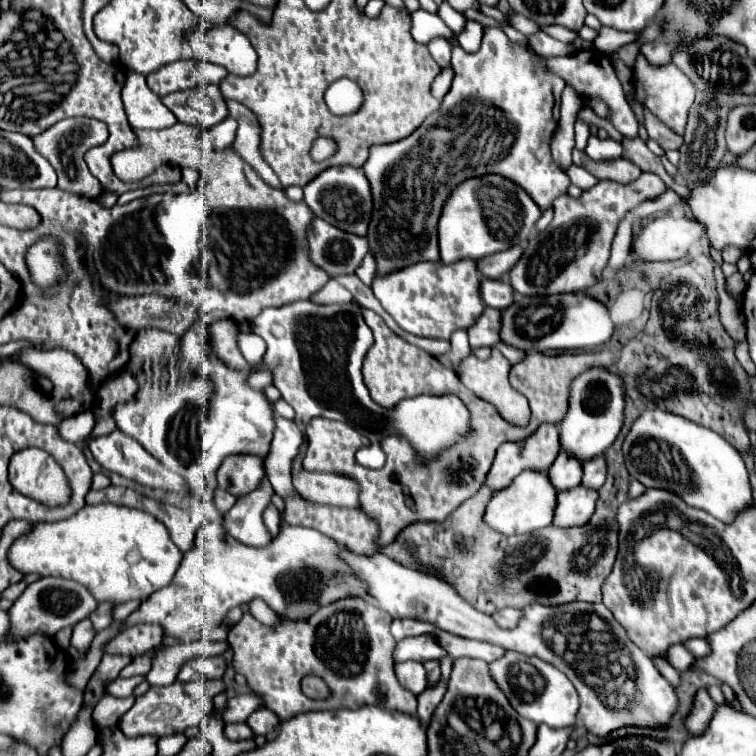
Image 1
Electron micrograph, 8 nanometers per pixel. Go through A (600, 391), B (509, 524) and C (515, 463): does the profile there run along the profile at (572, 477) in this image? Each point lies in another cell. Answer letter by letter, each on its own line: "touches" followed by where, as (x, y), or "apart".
A: touches (572, 456)
B: touches (551, 483)
C: touches (553, 460)

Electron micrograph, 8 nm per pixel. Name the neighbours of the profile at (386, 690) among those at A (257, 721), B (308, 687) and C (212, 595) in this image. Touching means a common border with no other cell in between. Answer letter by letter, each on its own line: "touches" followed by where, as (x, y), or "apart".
A: touches (273, 712)
B: touches (323, 680)
C: touches (322, 605)

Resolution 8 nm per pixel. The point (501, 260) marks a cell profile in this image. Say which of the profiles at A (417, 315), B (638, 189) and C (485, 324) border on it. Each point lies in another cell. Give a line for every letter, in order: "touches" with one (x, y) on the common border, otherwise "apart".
A: touches (478, 268)
B: touches (517, 261)
C: apart

